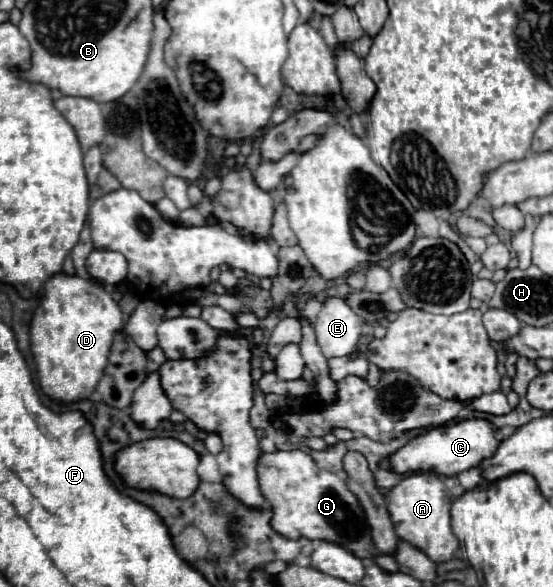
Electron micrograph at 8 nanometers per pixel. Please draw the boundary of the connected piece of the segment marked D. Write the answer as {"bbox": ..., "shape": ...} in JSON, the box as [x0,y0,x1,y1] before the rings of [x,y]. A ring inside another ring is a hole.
{"bbox":[31,272,123,404],"shape":[[[65,272],[53,274],[43,286],[41,302],[35,308],[31,320],[31,352],[37,362],[37,374],[43,392],[65,404],[81,398],[89,398],[99,382],[99,376],[103,376],[103,368],[107,366],[111,336],[115,330],[121,328],[123,328],[123,312],[101,284],[93,280],[85,280],[77,274],[75,276],[69,276]]]}

